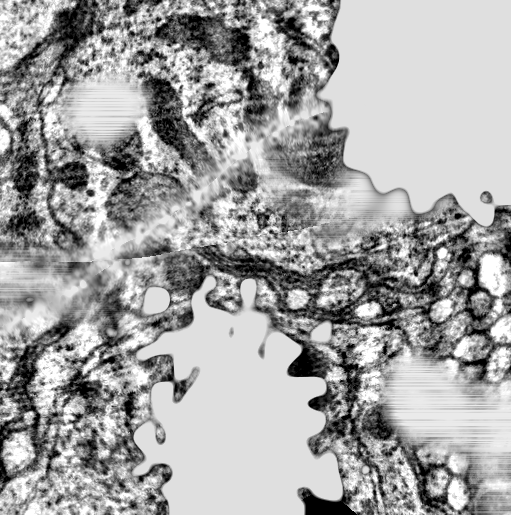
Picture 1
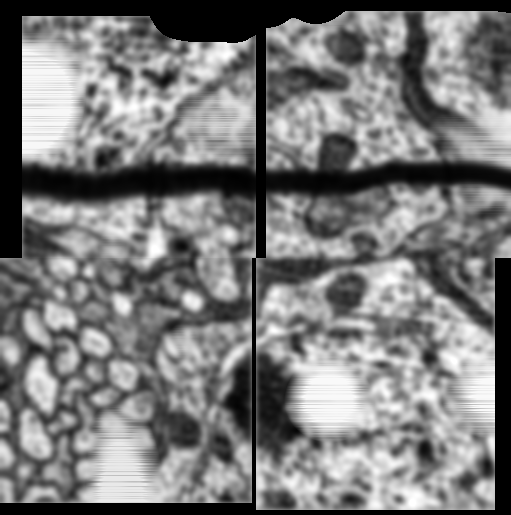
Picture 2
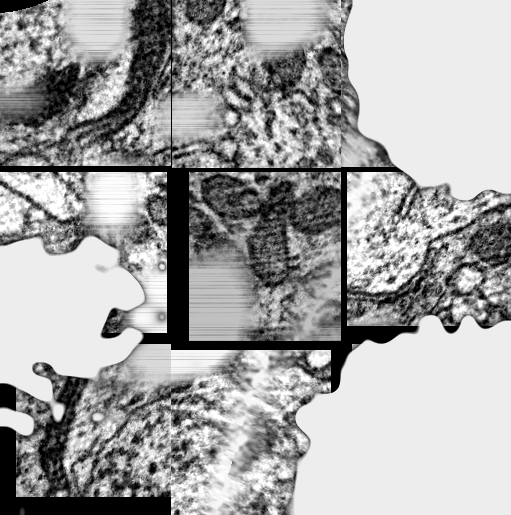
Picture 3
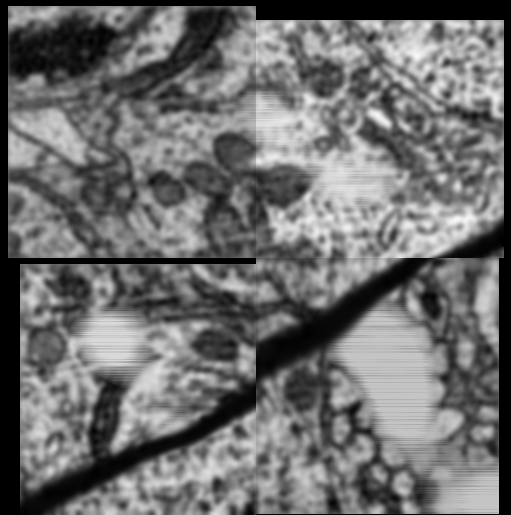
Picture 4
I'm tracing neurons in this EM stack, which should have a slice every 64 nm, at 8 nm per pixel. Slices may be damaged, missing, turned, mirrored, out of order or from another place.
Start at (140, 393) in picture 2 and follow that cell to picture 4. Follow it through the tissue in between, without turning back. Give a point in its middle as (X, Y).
(343, 390)

